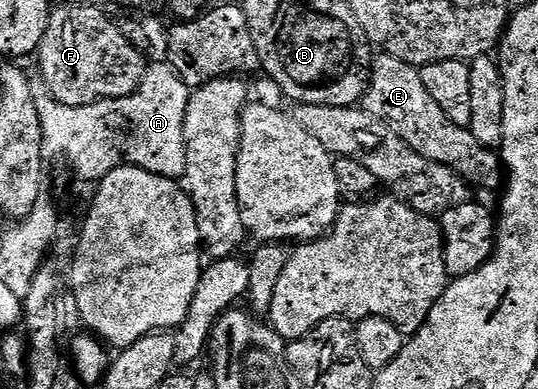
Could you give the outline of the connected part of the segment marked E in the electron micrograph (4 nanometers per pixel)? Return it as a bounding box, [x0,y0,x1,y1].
[361,54,505,188]

